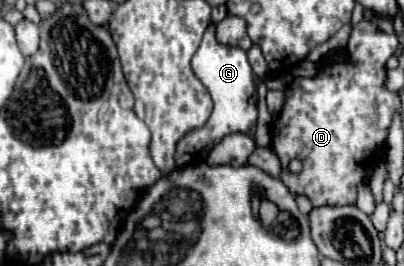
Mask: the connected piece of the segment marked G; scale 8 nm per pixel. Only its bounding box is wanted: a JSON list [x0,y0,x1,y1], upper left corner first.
[175,24,257,166]

